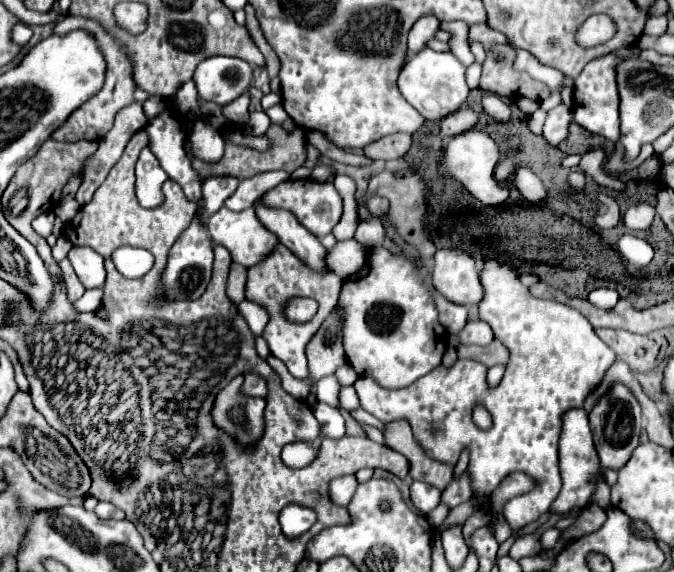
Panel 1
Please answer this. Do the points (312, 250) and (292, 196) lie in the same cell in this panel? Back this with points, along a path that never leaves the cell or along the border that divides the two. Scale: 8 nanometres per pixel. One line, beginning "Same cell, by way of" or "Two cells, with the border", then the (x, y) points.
Two cells, with the border (262, 198), (263, 203), (267, 205), (291, 211), (301, 225), (304, 225), (314, 236), (320, 239)

